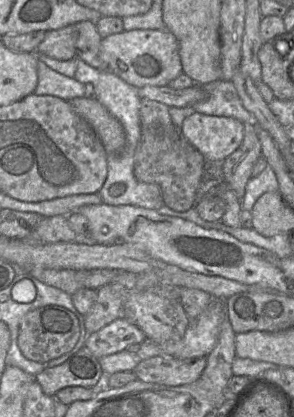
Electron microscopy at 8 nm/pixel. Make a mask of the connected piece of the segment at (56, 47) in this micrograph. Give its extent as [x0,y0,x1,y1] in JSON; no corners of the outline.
[37,24,77,60]

